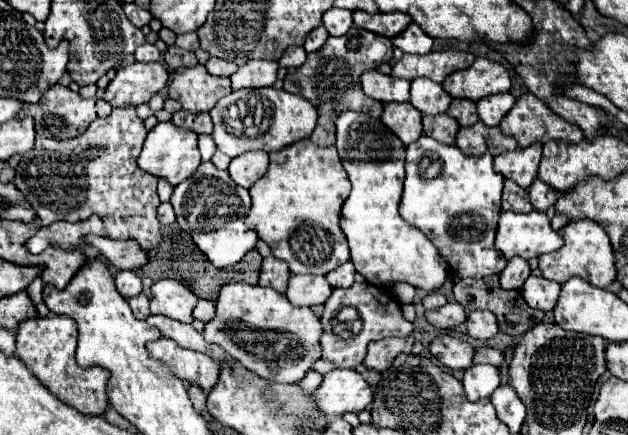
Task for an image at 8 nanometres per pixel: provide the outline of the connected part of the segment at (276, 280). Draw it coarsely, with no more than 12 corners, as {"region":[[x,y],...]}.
{"region":[[264,258],[260,286],[286,292],[290,270],[284,260]]}

